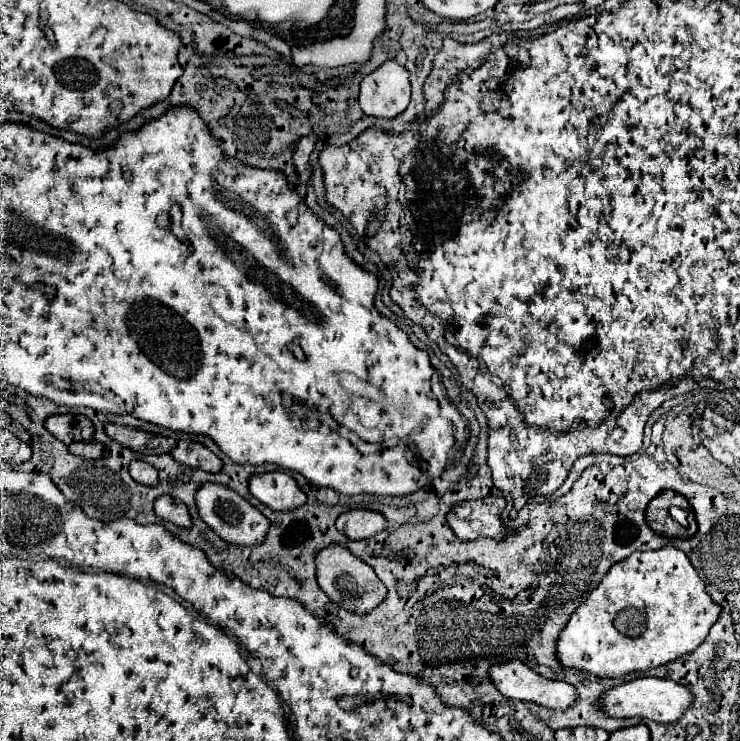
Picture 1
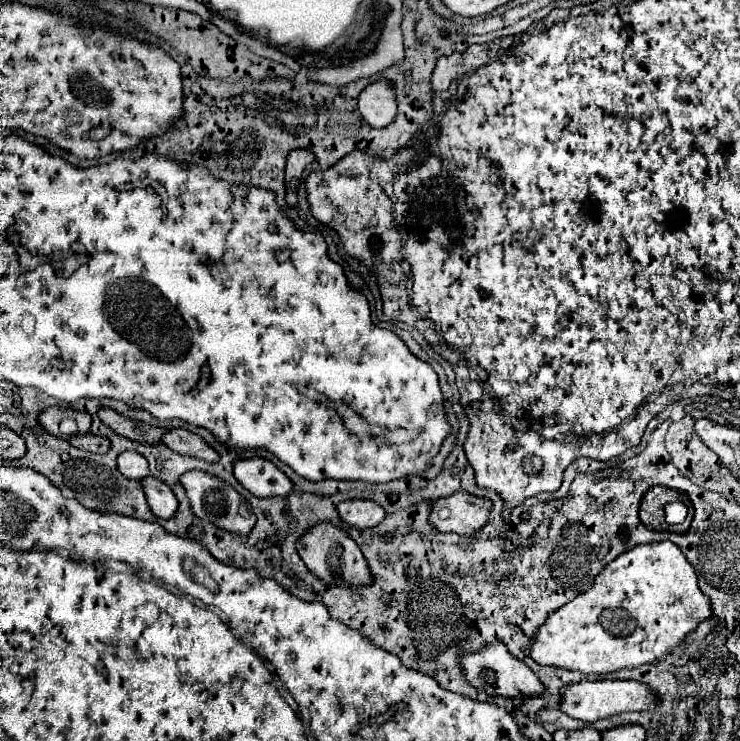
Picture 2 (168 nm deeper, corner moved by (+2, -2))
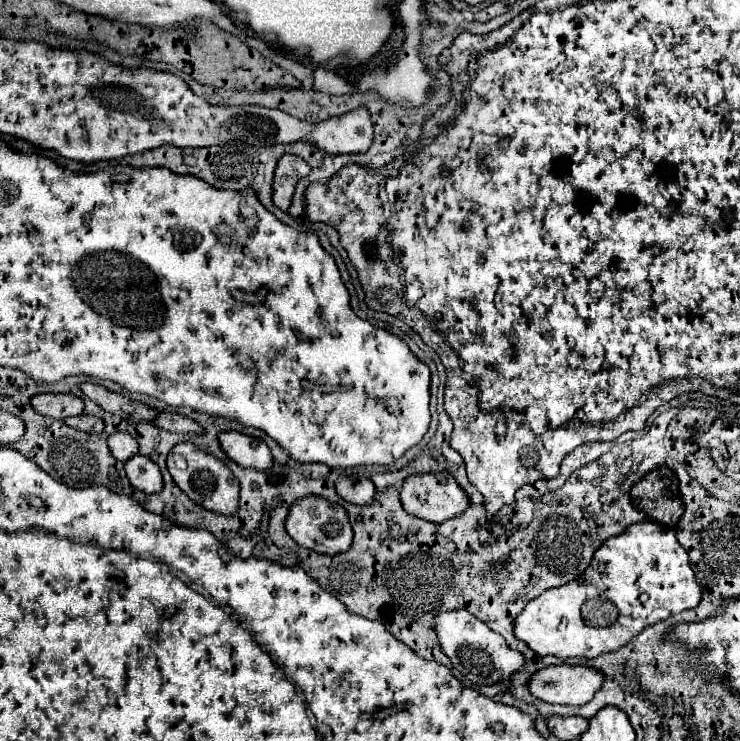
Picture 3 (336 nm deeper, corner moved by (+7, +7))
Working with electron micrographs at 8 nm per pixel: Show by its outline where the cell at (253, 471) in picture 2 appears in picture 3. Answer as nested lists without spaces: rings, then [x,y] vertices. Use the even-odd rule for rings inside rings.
[[[224,431],[218,435],[218,439],[220,447],[228,453],[228,457],[242,467],[264,471],[272,465],[270,449],[262,439],[254,439],[240,431]]]

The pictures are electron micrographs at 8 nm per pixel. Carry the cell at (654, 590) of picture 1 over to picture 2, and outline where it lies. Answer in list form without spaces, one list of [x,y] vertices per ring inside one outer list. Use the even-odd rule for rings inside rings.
[[[669,540],[639,544],[609,562],[595,578],[591,590],[579,594],[573,602],[549,614],[531,646],[531,658],[541,666],[557,666],[599,676],[615,670],[639,668],[643,664],[653,664],[665,658],[669,650],[675,650],[683,638],[697,630],[697,626],[711,614],[711,600],[699,590],[695,570],[677,544]]]

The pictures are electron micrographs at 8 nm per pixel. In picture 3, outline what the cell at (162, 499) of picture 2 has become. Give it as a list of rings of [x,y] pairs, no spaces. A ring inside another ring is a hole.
[[[136,455],[126,461],[126,475],[128,475],[132,487],[136,487],[148,495],[158,493],[162,489],[162,475],[160,475],[158,465],[144,455]]]

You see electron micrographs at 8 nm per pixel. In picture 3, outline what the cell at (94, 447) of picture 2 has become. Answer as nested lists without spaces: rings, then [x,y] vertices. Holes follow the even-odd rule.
[[[76,415],[76,417],[68,417],[64,421],[66,425],[72,425],[74,429],[80,429],[80,431],[88,431],[88,433],[102,433],[104,429],[104,421],[100,417],[92,417],[92,415]]]

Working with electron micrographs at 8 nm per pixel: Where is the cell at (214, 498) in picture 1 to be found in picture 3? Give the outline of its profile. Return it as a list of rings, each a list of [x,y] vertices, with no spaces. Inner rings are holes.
[[[178,443],[174,445],[174,449],[168,453],[168,471],[174,479],[174,483],[198,505],[202,505],[204,509],[210,509],[214,513],[222,513],[222,515],[232,515],[238,509],[238,499],[240,499],[240,489],[238,489],[238,481],[232,475],[232,471],[214,455],[206,453],[204,449],[200,449],[194,443]]]

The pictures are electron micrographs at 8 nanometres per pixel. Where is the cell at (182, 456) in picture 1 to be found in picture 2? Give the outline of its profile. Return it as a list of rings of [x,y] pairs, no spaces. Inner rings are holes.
[[[171,430],[163,436],[161,442],[177,454],[199,458],[199,460],[205,460],[205,462],[211,462],[211,464],[219,462],[219,454],[213,448],[209,448],[201,436],[191,434],[187,430]]]

